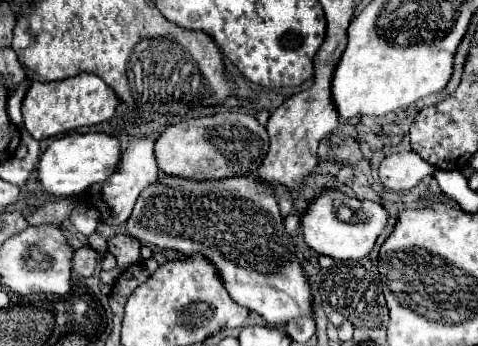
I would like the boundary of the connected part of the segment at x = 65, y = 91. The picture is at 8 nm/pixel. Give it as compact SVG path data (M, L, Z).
M81 73L73 79L63 79L53 83L39 83L39 81L31 83L21 103L21 113L25 129L31 133L33 139L41 141L47 137L55 137L63 131L103 123L113 117L117 105L119 101L113 89L107 87L107 83L103 83L97 75Z

